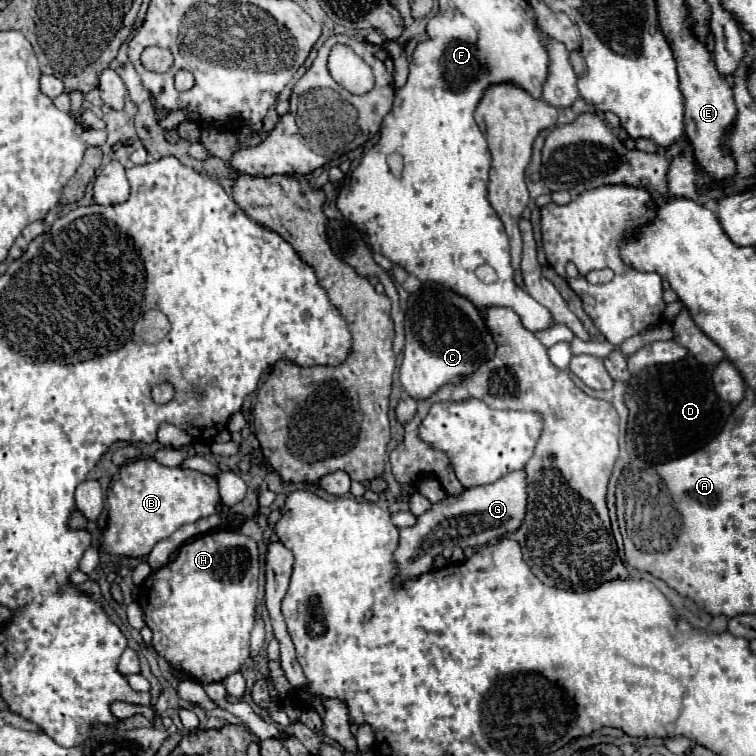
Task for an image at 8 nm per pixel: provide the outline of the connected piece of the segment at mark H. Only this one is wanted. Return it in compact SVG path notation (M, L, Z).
M216 531L184 543L174 561L154 571L138 591L146 625L152 629L152 647L172 665L190 673L198 683L216 683L242 669L250 655L250 633L256 621L258 599L258 547L256 541L236 531Z

